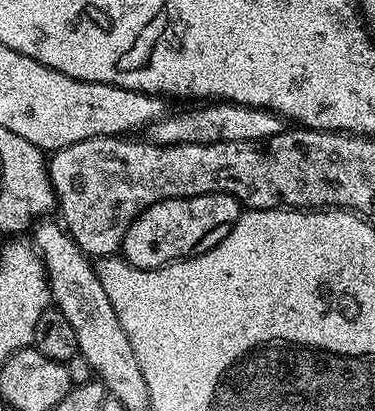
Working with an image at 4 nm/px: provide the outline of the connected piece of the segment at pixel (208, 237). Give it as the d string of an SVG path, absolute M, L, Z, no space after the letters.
M204 194L203 196L191 196L190 198L168 198L159 204L151 204L133 223L121 241L120 257L124 258L130 266L154 270L165 266L168 262L176 262L179 258L193 258L196 254L207 252L231 232L231 228L239 220L243 213L243 207L235 196L230 194Z

